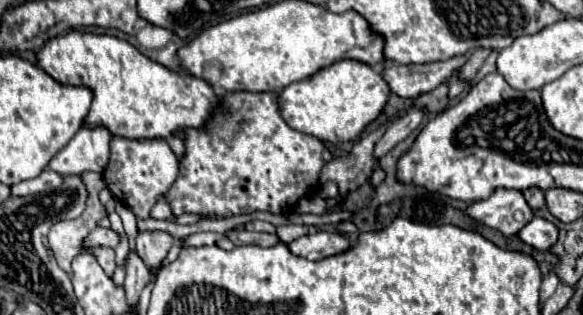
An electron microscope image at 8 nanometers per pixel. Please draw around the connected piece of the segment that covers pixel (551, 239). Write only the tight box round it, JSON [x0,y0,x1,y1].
[519,216,557,250]

